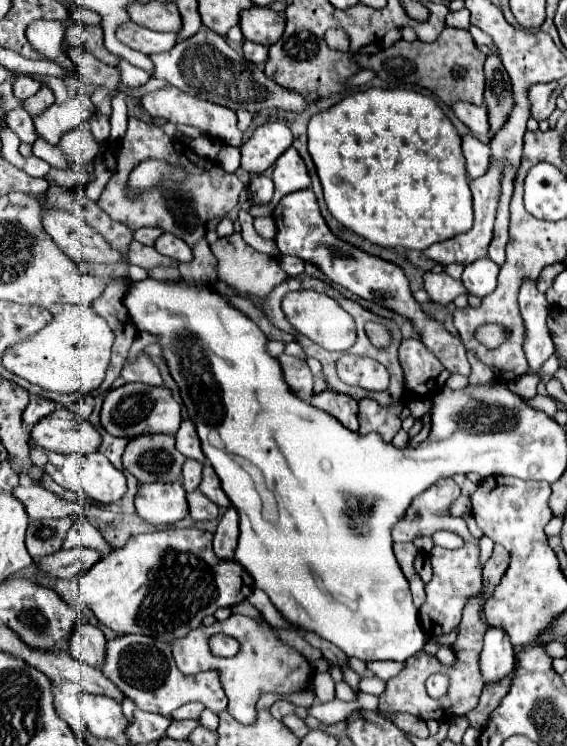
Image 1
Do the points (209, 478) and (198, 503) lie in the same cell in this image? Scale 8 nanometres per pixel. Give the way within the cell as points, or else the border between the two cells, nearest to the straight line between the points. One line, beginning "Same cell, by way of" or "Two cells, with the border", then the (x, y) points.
Two cells, with the border (198, 490), (201, 491), (203, 495), (206, 495), (209, 499), (211, 499), (213, 503), (216, 503), (220, 507), (221, 513)

